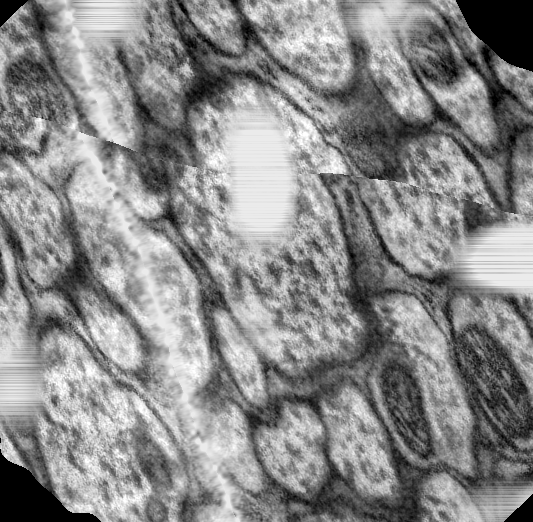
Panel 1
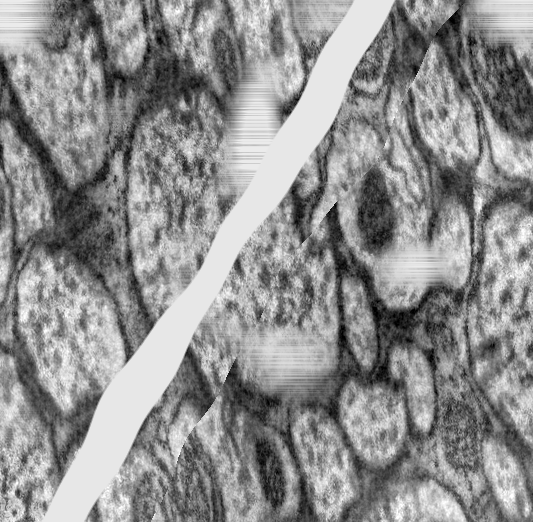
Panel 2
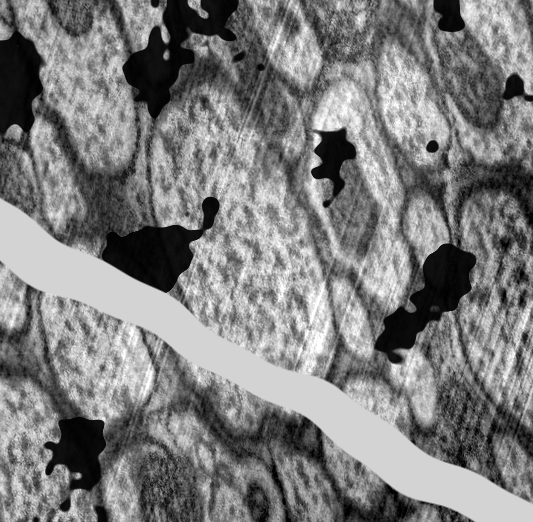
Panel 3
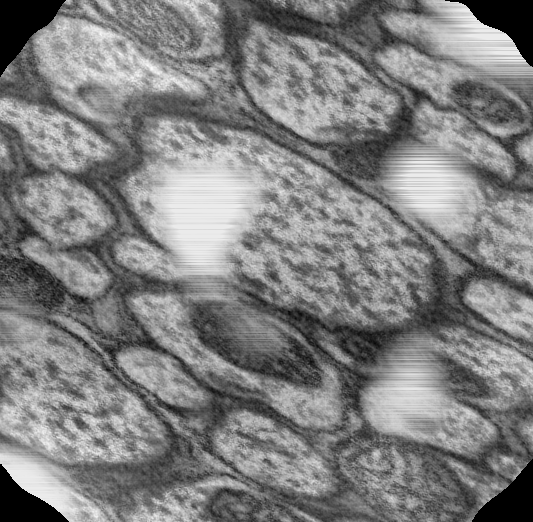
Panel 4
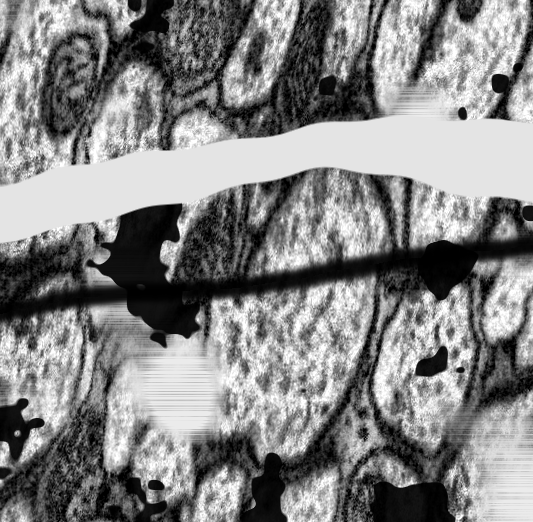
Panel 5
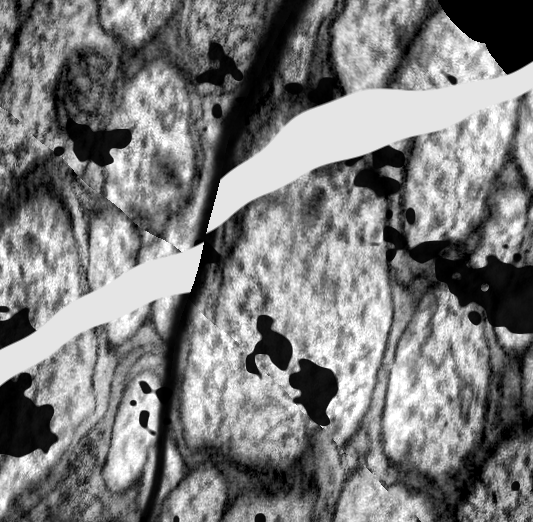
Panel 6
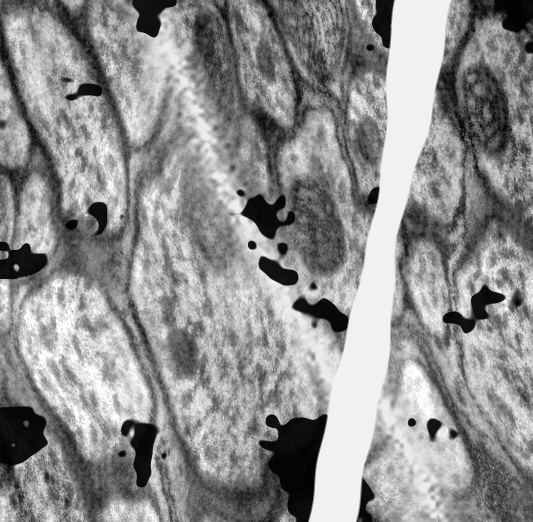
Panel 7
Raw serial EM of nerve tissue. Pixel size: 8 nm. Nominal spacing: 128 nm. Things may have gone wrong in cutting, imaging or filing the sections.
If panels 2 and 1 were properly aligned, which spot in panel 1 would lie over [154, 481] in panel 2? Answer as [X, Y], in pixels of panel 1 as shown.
[468, 333]

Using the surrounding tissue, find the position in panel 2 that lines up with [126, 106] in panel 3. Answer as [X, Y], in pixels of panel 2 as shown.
[101, 121]

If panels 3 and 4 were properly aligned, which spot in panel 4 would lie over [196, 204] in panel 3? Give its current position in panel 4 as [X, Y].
[355, 243]

